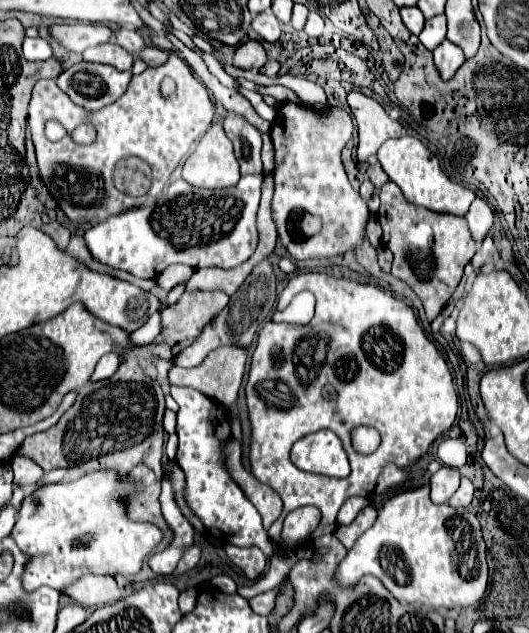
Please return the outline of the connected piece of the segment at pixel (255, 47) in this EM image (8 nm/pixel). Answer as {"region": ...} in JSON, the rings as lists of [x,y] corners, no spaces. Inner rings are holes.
{"region":[[[248,40],[242,46],[238,46],[234,54],[234,66],[242,70],[262,68],[266,64],[266,50],[258,40]]]}

